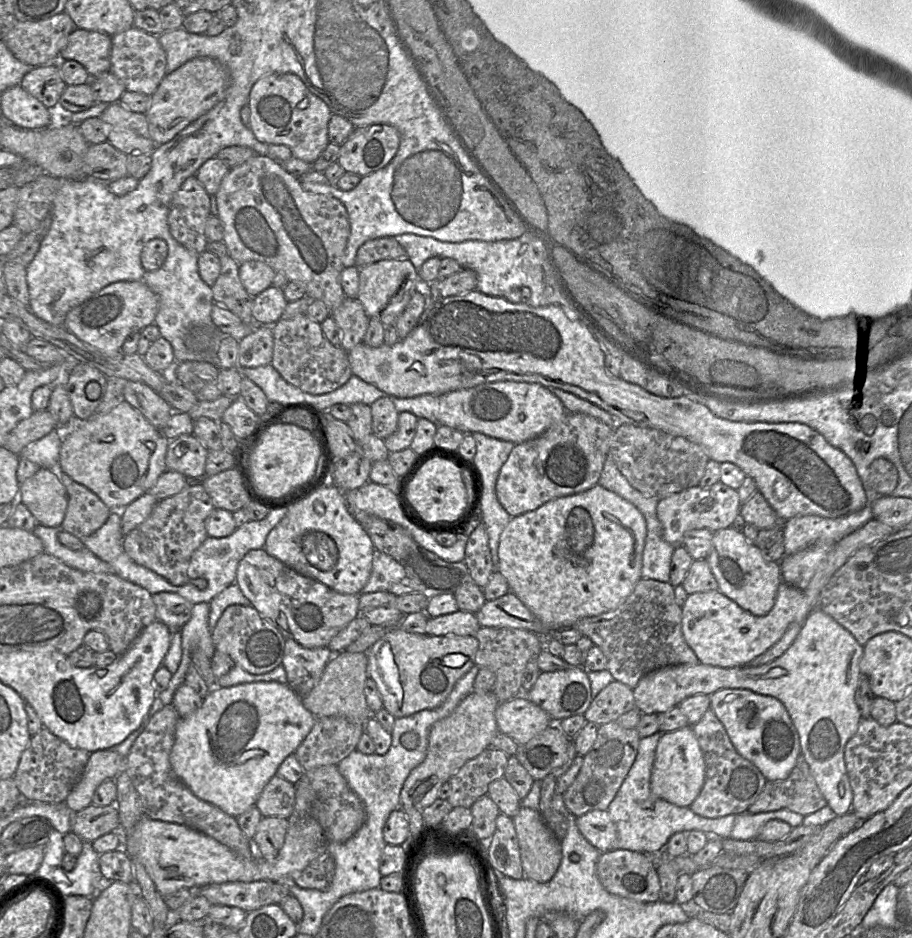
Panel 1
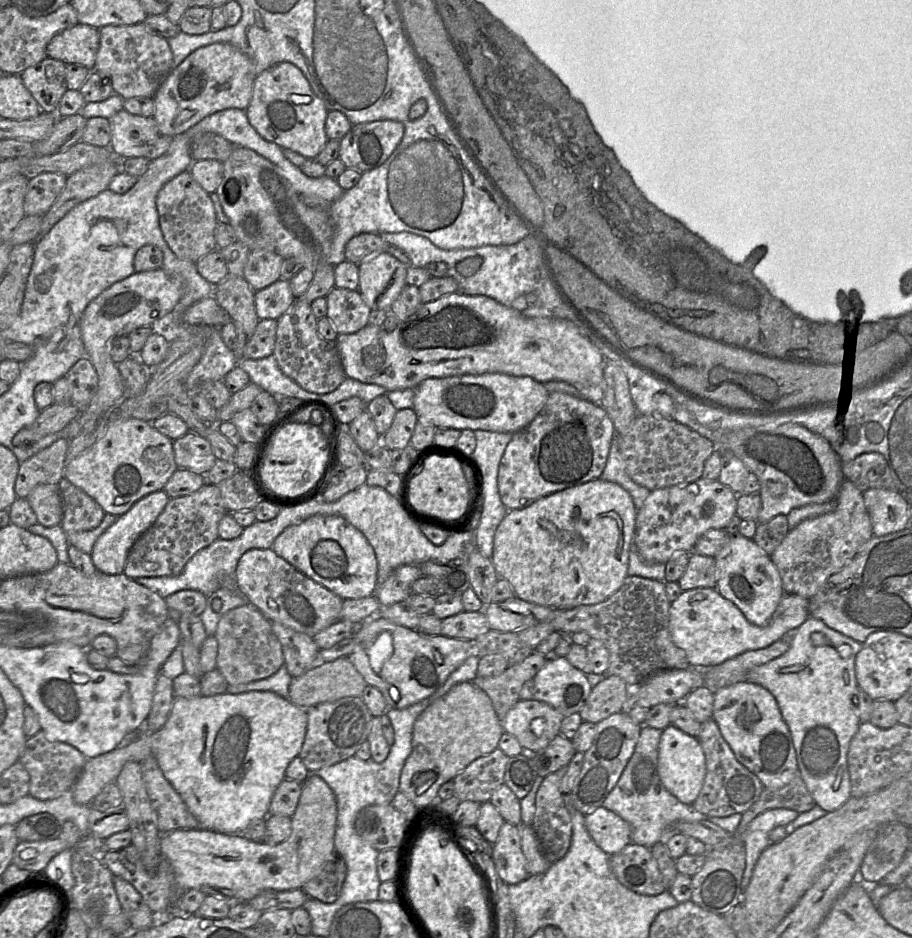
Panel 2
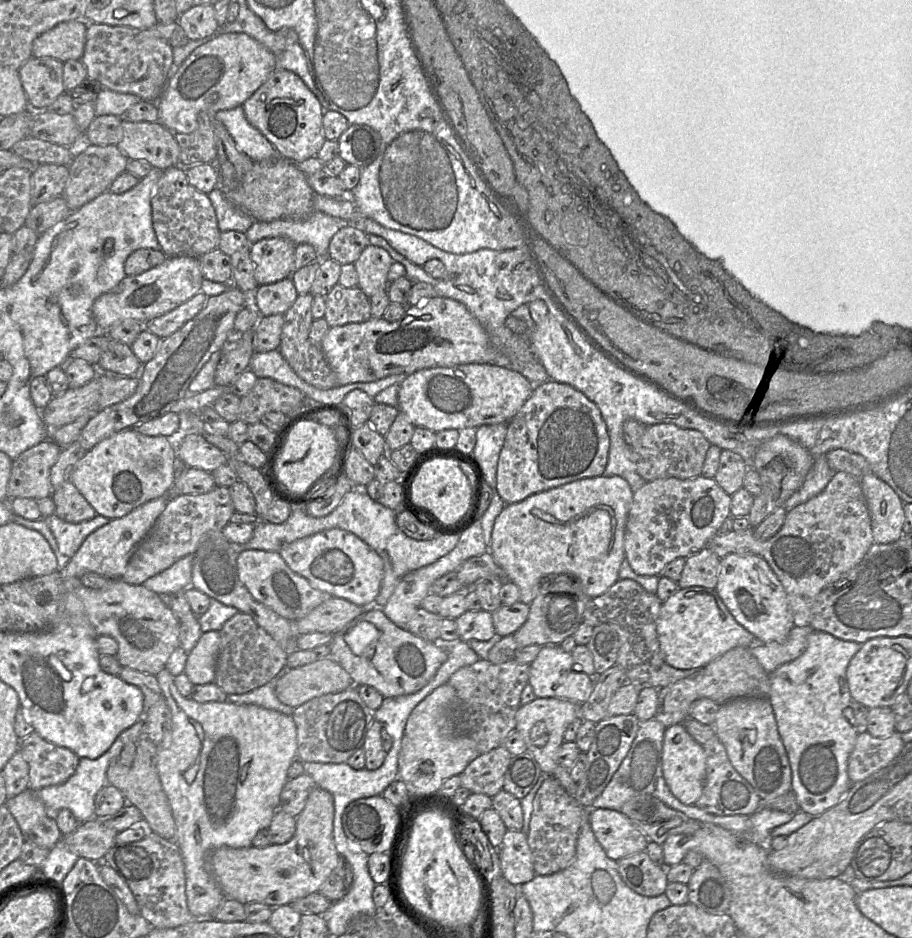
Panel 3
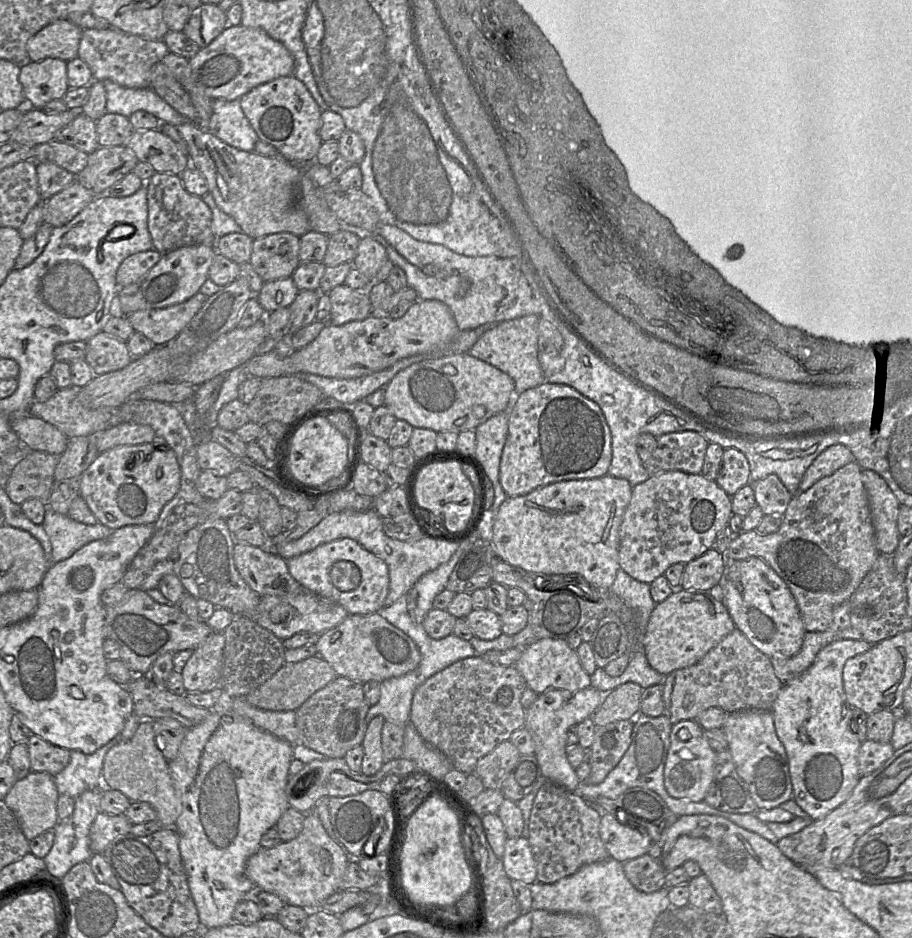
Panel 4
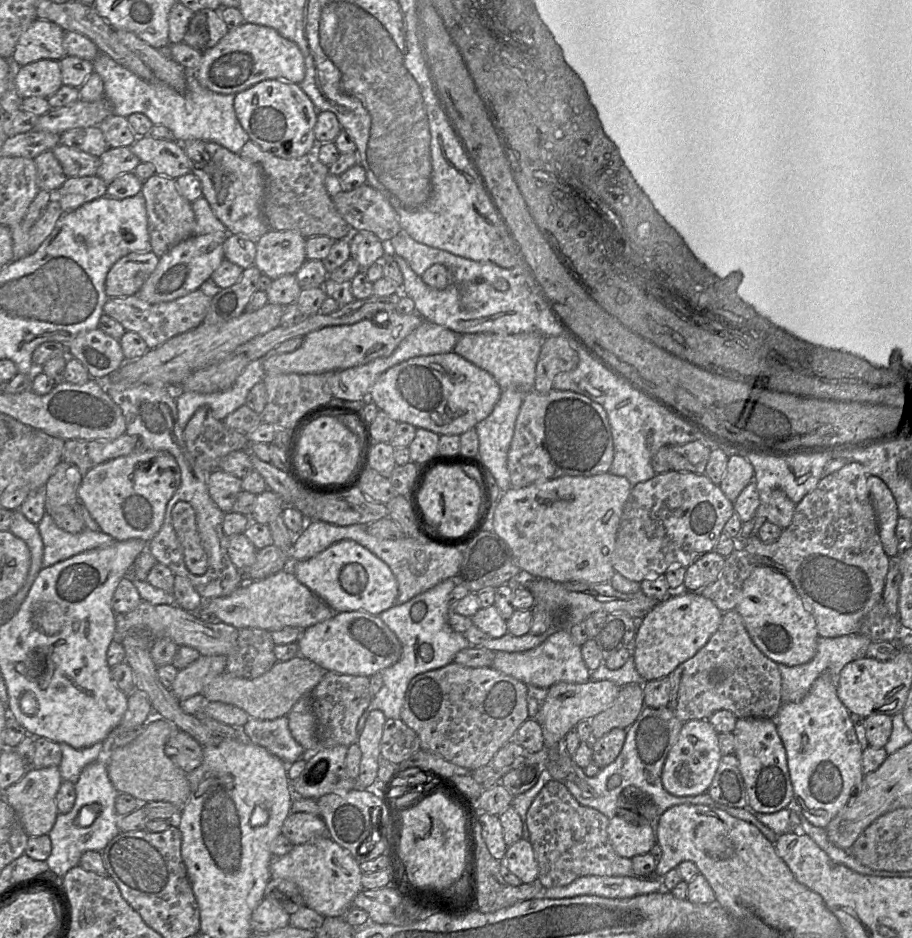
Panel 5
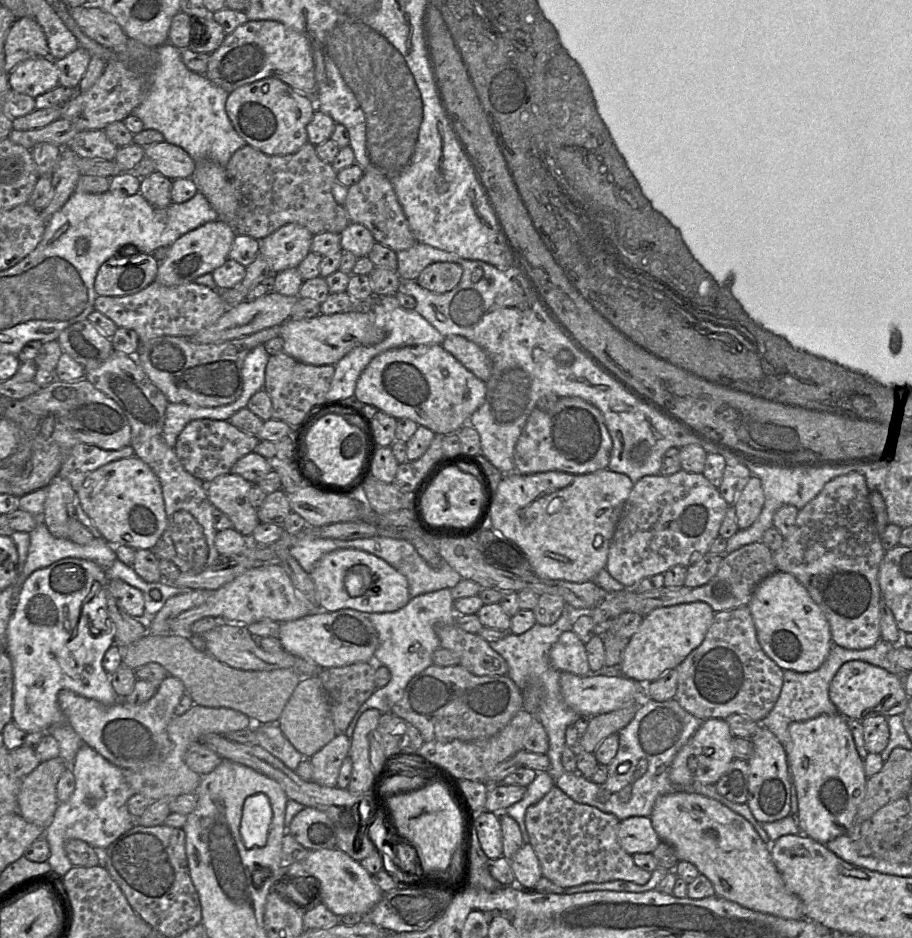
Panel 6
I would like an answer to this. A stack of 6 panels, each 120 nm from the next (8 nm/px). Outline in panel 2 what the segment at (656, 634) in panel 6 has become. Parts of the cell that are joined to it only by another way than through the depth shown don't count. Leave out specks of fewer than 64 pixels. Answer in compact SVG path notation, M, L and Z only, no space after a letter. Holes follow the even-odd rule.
M716 588L682 591L669 607L669 632L676 647L683 650L690 667L713 667L743 652L766 648L791 635L809 617L809 600L784 593L768 625L751 624L739 608L723 598Z

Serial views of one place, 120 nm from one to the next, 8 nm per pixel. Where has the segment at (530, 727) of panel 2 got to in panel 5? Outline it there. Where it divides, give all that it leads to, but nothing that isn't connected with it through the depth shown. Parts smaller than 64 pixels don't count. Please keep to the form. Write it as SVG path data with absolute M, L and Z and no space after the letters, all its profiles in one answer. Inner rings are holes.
M592 679L582 684L559 682L550 686L535 716L542 729L544 749L548 750L563 743L566 734L574 729L578 722L592 719L607 709L617 698L620 688L609 680Z

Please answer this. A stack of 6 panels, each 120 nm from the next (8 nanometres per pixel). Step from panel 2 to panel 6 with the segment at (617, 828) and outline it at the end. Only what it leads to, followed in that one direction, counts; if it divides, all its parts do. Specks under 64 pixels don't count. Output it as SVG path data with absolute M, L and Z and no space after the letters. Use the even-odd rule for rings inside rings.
M642 816L621 820L617 838L623 850L630 855L652 853L661 841L652 827L650 818Z

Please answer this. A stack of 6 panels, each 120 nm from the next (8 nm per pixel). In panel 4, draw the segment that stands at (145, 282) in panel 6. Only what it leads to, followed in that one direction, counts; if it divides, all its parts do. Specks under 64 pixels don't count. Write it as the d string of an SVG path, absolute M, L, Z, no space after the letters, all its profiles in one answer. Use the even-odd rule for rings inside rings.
M154 248L128 256L117 269L118 288L138 282L161 257L162 253Z

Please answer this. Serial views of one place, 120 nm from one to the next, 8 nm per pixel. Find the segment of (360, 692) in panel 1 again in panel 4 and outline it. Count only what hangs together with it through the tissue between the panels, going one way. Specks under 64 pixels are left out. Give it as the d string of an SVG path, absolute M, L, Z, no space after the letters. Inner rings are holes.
M319 655L295 663L284 663L282 667L259 687L244 698L251 705L270 711L296 711L311 695L337 677L335 670Z

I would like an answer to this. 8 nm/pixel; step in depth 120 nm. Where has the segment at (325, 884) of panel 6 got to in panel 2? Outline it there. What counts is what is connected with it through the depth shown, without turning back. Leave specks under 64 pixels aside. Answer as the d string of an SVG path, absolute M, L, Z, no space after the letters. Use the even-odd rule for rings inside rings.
M309 773L291 816L291 835L277 845L251 842L239 834L222 834L201 828L177 829L162 834L160 848L174 872L180 892L196 889L207 896L248 902L263 891L301 889L315 877L334 851L337 821L336 797L327 783Z

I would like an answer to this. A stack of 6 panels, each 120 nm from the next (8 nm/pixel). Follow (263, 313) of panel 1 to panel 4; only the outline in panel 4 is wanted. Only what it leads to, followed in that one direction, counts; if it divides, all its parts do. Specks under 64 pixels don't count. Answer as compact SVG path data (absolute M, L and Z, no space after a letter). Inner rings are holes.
M292 277L265 282L257 295L258 301L266 313L281 308L289 308L299 290Z

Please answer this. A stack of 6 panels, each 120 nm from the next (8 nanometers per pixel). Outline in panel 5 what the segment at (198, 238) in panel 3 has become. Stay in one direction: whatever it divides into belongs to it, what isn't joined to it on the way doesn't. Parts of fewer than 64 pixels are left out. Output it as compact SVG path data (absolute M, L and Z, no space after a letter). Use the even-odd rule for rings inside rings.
M153 174L143 181L141 195L145 199L151 251L158 257L168 252L181 241L194 235L195 215L192 202L179 191L173 178Z

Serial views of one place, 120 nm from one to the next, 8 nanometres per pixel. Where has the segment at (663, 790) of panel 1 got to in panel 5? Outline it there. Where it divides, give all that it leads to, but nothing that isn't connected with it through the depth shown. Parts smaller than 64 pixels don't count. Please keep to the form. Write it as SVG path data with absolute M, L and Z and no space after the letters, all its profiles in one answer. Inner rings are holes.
M706 719L683 723L677 742L665 760L661 781L667 792L674 796L697 796L706 793L719 766L721 751L718 732Z

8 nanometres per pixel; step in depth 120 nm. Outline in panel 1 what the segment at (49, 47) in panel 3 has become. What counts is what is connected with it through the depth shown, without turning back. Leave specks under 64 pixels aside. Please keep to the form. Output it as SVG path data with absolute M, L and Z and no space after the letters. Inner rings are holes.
M76 28L67 38L59 60L75 60L82 64L91 77L110 71L112 36Z

